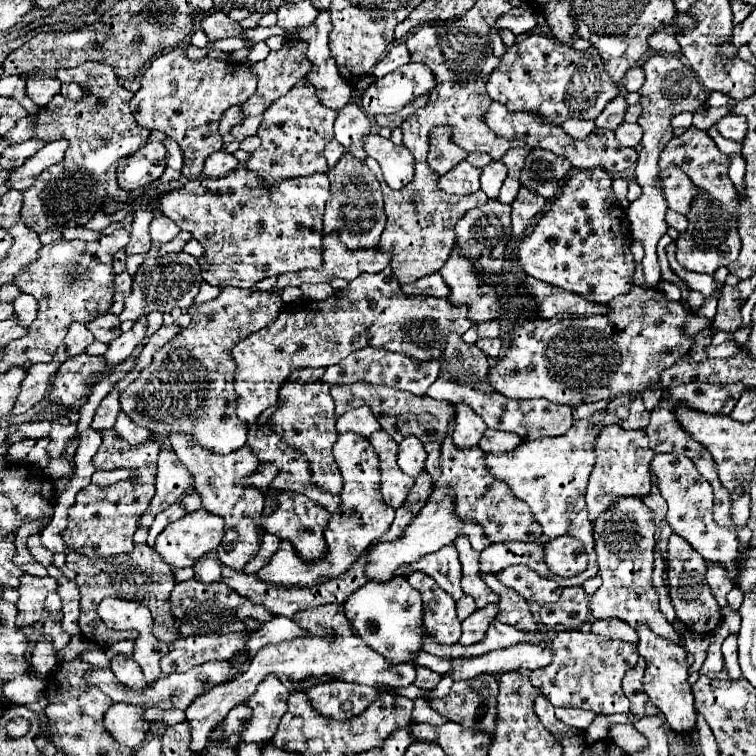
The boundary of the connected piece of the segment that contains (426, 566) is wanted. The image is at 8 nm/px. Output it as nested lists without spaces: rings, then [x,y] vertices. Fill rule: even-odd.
[[[444,546],[434,554],[426,554],[412,566],[404,566],[404,568],[396,570],[396,574],[408,576],[416,570],[434,578],[438,582],[438,586],[442,590],[446,590],[454,600],[460,600],[464,596],[464,592],[460,588],[460,560],[458,560],[458,552],[454,546]]]

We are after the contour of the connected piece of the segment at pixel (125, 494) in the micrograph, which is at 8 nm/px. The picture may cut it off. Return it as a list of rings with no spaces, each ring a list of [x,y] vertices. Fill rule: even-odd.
[[[124,480],[114,486],[96,486],[88,484],[78,492],[76,502],[68,508],[68,526],[62,532],[66,546],[74,552],[80,552],[88,558],[116,556],[124,552],[132,552],[134,548],[134,532],[138,518],[146,512],[150,500],[154,498],[154,486],[140,484],[134,480]]]

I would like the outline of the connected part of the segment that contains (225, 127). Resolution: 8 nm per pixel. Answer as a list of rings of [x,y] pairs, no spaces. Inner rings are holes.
[[[236,106],[236,108],[230,108],[226,114],[222,114],[222,120],[220,120],[218,132],[220,132],[222,140],[224,140],[224,146],[226,146],[228,142],[234,140],[234,138],[230,136],[230,128],[236,126],[236,124],[240,124],[240,120],[242,120],[242,114],[240,114],[240,108],[238,108],[238,106]]]

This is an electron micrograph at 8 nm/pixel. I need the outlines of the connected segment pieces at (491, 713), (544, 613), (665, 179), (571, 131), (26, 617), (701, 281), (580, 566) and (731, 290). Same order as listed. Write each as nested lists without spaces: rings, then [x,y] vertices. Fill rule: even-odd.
[[[482,674],[470,680],[454,682],[450,694],[440,700],[426,700],[448,720],[464,726],[480,726],[480,730],[494,734],[496,696],[498,680],[492,674]]]
[[[582,586],[564,588],[558,602],[540,608],[540,620],[544,626],[562,624],[566,628],[580,628],[588,618],[588,600]]]
[[[668,166],[660,170],[660,178],[668,208],[686,216],[692,208],[692,202],[696,202],[696,198],[700,196],[700,190],[692,186],[692,180],[678,166]]]
[[[568,120],[562,124],[564,132],[576,140],[580,138],[588,138],[588,134],[594,132],[594,120]]]
[[[24,574],[20,576],[20,584],[18,584],[18,616],[16,616],[16,624],[20,628],[34,624],[40,620],[42,612],[44,612],[44,600],[50,592],[58,590],[58,582],[50,576],[38,578],[38,576],[30,576]]]
[[[674,242],[666,248],[666,252],[668,252],[670,268],[672,268],[672,270],[674,270],[674,272],[688,284],[688,288],[698,290],[698,292],[702,292],[704,296],[712,296],[712,294],[716,292],[716,280],[714,280],[714,276],[708,276],[708,274],[696,274],[696,272],[684,270],[684,268],[676,262],[676,258],[674,258],[674,252],[676,252]]]
[[[560,536],[544,544],[544,562],[550,574],[576,576],[588,566],[588,554],[578,538]]]
[[[724,286],[722,288],[722,296],[718,300],[718,314],[714,316],[714,324],[716,328],[724,330],[724,332],[734,332],[734,328],[738,328],[742,324],[740,318],[740,292],[736,286]]]

